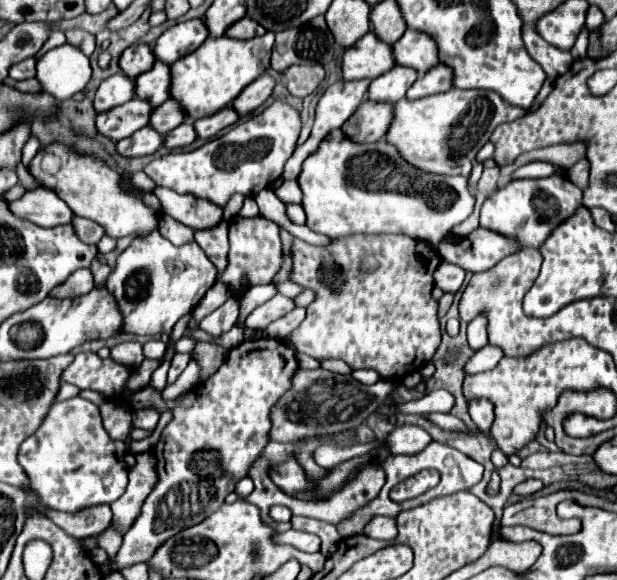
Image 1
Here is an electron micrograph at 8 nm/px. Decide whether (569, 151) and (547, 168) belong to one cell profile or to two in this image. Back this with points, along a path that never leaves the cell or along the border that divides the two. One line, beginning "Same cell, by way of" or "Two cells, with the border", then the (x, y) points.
Two cells, with the border (511, 181), (510, 176), (512, 172), (515, 172), (520, 166), (528, 164), (528, 162), (540, 160), (541, 162), (551, 162), (551, 164), (558, 166)

